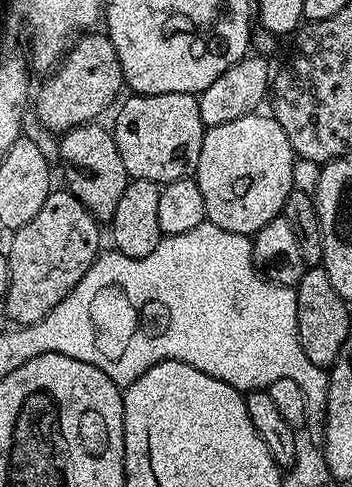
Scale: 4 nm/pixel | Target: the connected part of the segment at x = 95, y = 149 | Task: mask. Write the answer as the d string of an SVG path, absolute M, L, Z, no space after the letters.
M89 123L74 127L59 138L60 162L64 167L64 181L69 193L73 193L86 206L88 213L95 221L111 222L122 191L126 191L129 183L126 167L122 167L122 155L118 155L118 147L114 143L111 132L103 129L100 123Z

